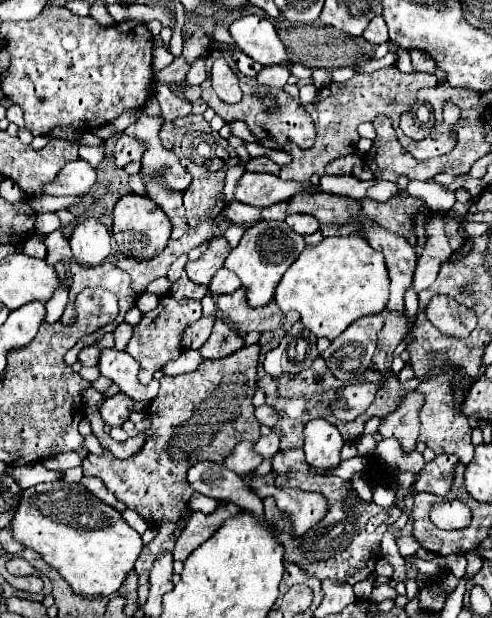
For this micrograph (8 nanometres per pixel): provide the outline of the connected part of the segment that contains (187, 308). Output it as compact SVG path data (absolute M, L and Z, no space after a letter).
M162 296L160 302L164 302L164 304L158 304L156 310L144 314L142 320L138 322L138 326L134 326L134 334L132 334L132 338L130 338L128 346L126 346L126 352L130 356L134 356L138 360L138 364L140 364L138 382L144 384L144 386L154 378L156 370L160 370L166 362L176 360L184 352L184 348L180 344L182 332L190 324L194 324L196 320L202 318L202 306L196 300L190 300L190 298L174 300L172 296Z

